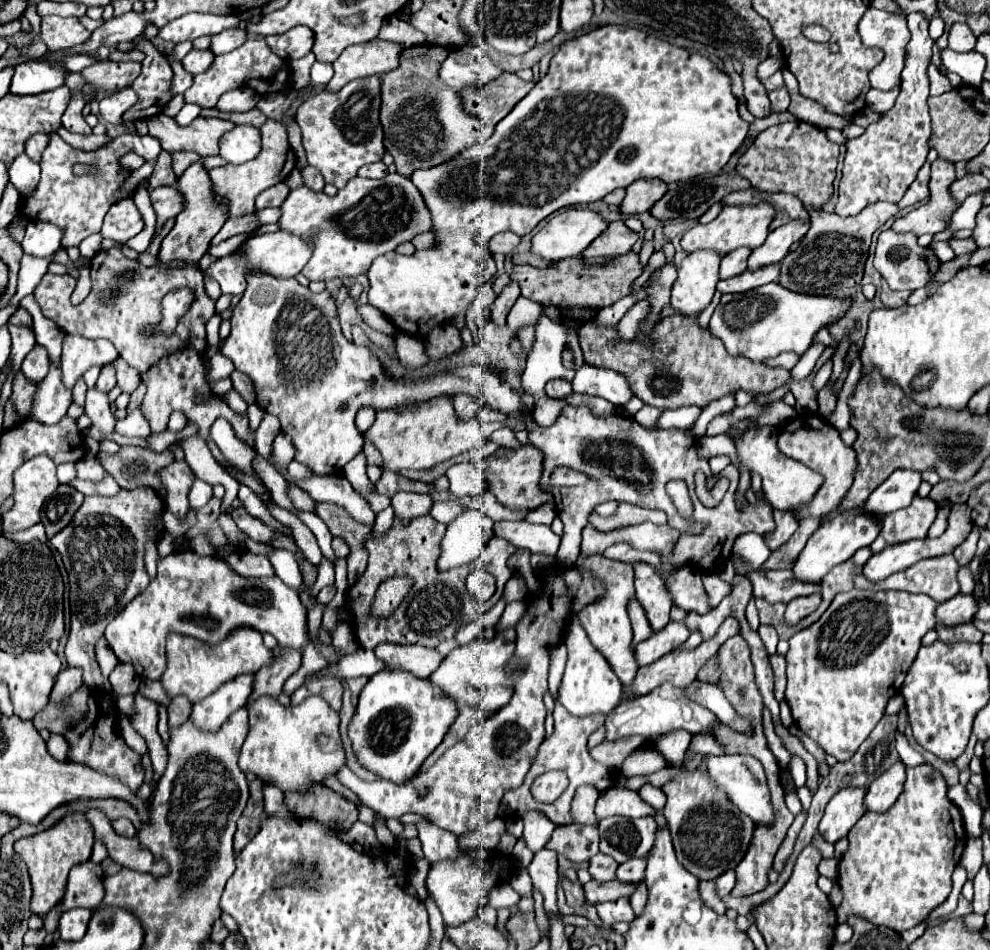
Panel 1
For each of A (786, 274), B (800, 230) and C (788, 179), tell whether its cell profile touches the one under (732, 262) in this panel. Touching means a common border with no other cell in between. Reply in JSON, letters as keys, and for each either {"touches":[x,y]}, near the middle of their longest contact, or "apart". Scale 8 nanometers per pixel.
{"A":"apart","B":{"touches":[747,260]},"C":"apart"}

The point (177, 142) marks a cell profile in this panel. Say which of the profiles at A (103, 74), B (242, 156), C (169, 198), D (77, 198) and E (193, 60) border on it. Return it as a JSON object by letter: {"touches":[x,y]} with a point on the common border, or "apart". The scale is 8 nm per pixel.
{"A":"apart","B":{"touches":[221,137]},"C":"apart","D":{"touches":[156,137]},"E":"apart"}

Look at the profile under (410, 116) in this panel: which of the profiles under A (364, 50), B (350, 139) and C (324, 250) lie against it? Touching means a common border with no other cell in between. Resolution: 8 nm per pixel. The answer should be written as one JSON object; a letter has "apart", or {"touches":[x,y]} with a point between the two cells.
{"A":{"touches":[397,65]},"B":{"touches":[379,113]},"C":{"touches":[402,174]}}

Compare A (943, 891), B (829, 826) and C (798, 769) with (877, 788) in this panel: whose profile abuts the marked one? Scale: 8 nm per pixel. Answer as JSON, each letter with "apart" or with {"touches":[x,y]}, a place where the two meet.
{"A":{"touches":[896,798]},"B":{"touches":[863,802]},"C":"apart"}

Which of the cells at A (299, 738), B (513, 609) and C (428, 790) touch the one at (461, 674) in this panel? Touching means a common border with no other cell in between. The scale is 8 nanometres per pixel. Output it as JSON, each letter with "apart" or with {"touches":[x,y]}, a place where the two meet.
{"A":"apart","B":{"touches":[505,629]},"C":{"touches":[508,672]}}

